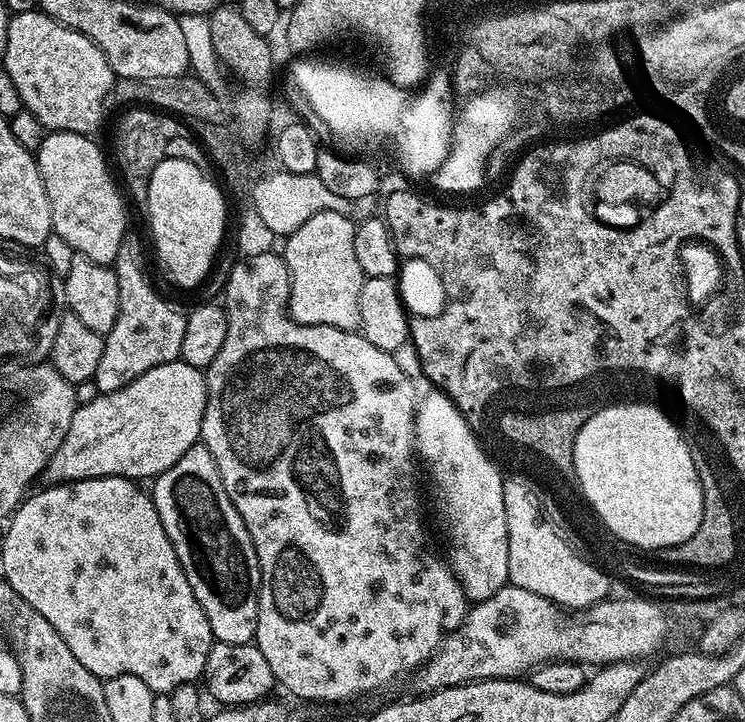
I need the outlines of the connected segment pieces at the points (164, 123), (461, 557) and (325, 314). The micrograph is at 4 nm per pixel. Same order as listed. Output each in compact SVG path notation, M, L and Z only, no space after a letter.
M132 106L125 112L128 113L116 124L116 164L120 167L119 179L122 181L123 191L129 197L132 195L140 206L144 206L148 203L148 183L158 162L169 155L168 147L172 140L179 141L185 135L183 132L186 124L183 119L147 106Z
M439 390L429 391L419 397L416 405L414 448L423 463L425 460L432 464L432 484L444 503L444 520L448 523L446 563L469 601L479 602L498 594L498 590L509 583L510 546L502 502L501 469L481 448L451 398Z
M322 210L318 214L310 214L310 218L306 218L306 222L302 222L302 226L298 226L298 230L291 232L283 241L282 255L290 274L287 309L289 316L299 324L359 329L358 298L362 294L362 282L366 277L362 266L358 266L358 257L354 255L356 226L357 221L353 217L338 214L338 210Z

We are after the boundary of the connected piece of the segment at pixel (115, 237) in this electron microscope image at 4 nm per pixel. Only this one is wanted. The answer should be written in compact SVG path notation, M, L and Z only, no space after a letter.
M49 131L35 158L46 186L46 198L50 202L53 233L66 238L73 253L99 264L111 265L129 227L124 217L125 197L114 176L112 181L108 164L92 139L91 135L83 136L77 132Z

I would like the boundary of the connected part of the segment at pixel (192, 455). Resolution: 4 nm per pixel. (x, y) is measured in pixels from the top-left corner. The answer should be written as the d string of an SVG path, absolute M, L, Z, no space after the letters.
M202 442L186 450L170 470L155 477L150 495L178 562L210 622L213 641L251 644L258 622L260 567L246 522L222 486L218 466Z

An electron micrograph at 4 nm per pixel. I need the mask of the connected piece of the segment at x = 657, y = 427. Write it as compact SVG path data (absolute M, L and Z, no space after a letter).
M617 402L610 403L605 407L598 409L589 420L581 426L577 432L576 439L579 443L576 445L576 463L579 465L580 480L583 481L584 488L587 488L588 496L591 497L592 503L596 504L603 513L604 520L607 525L619 536L628 537L628 540L636 541L637 544L644 544L648 550L659 550L669 548L675 544L686 542L686 538L690 538L690 534L694 534L694 530L698 530L698 526L702 522L702 510L704 509L704 495L702 494L702 486L698 470L695 469L694 459L691 457L689 441L684 440L682 433L676 429L676 424L667 416L666 413L652 402Z

